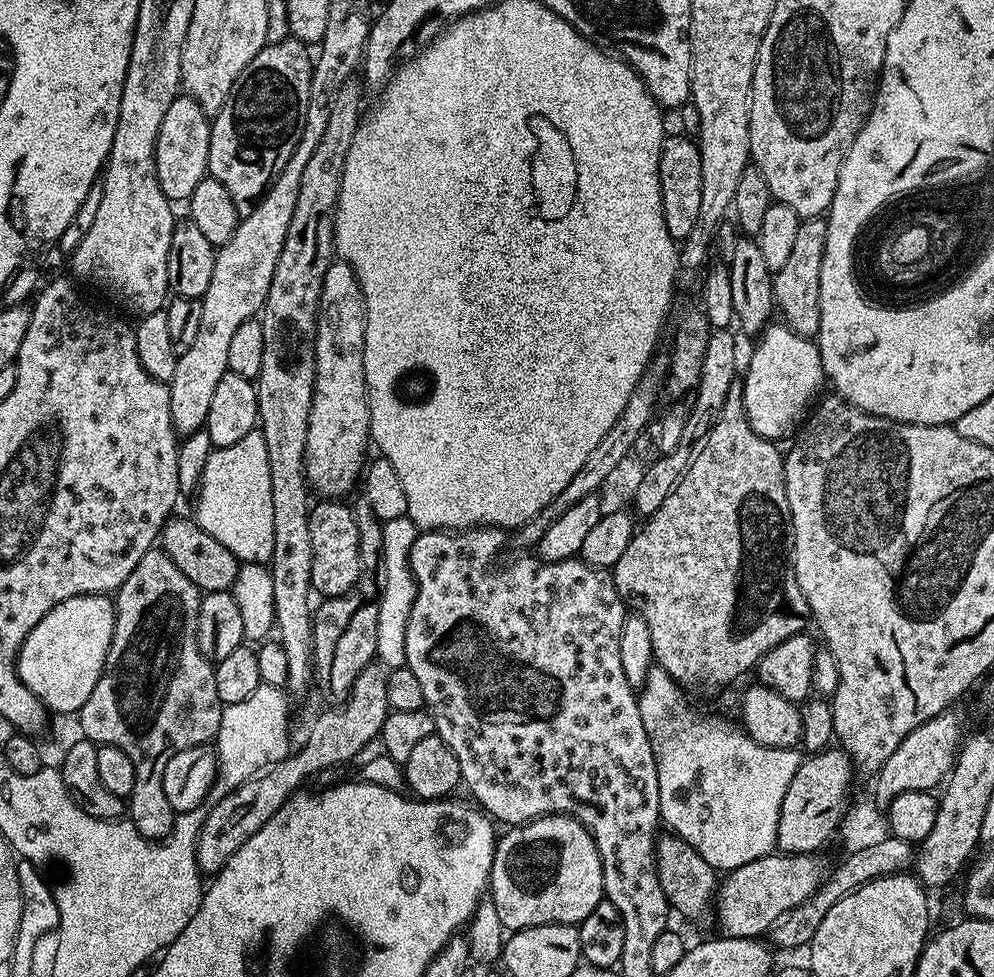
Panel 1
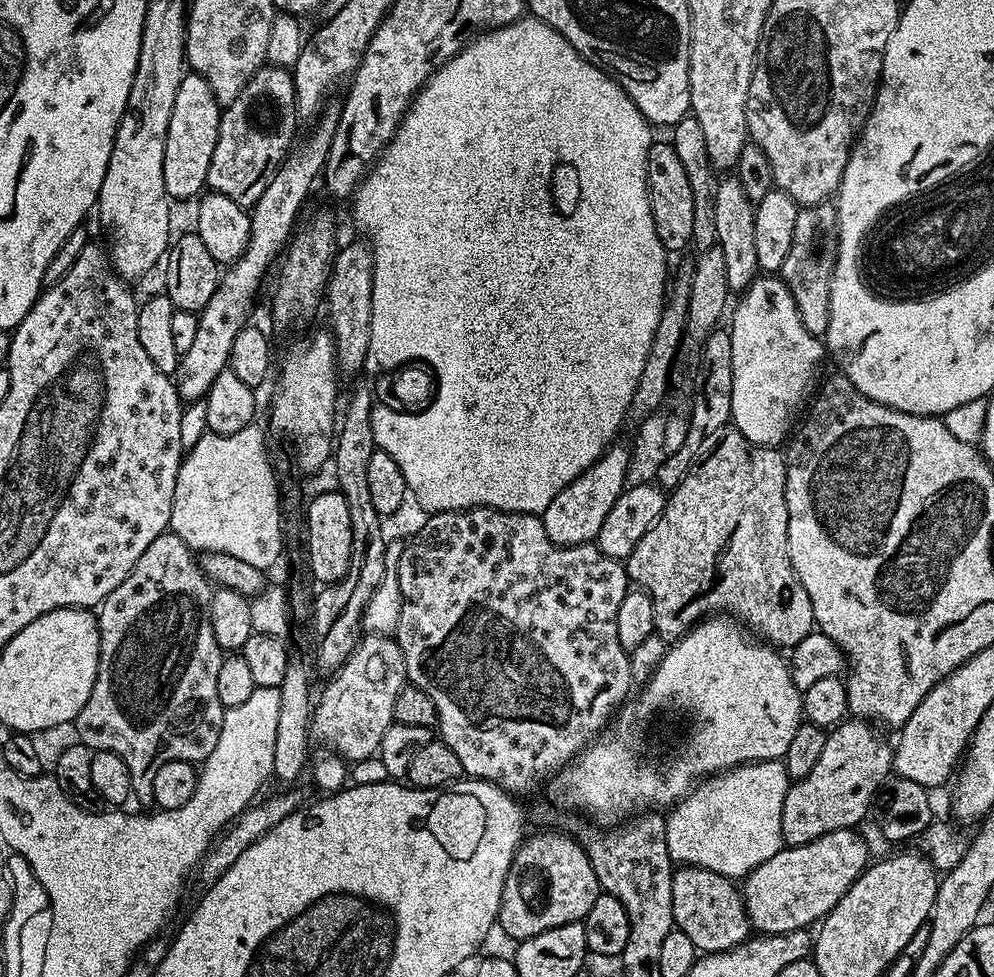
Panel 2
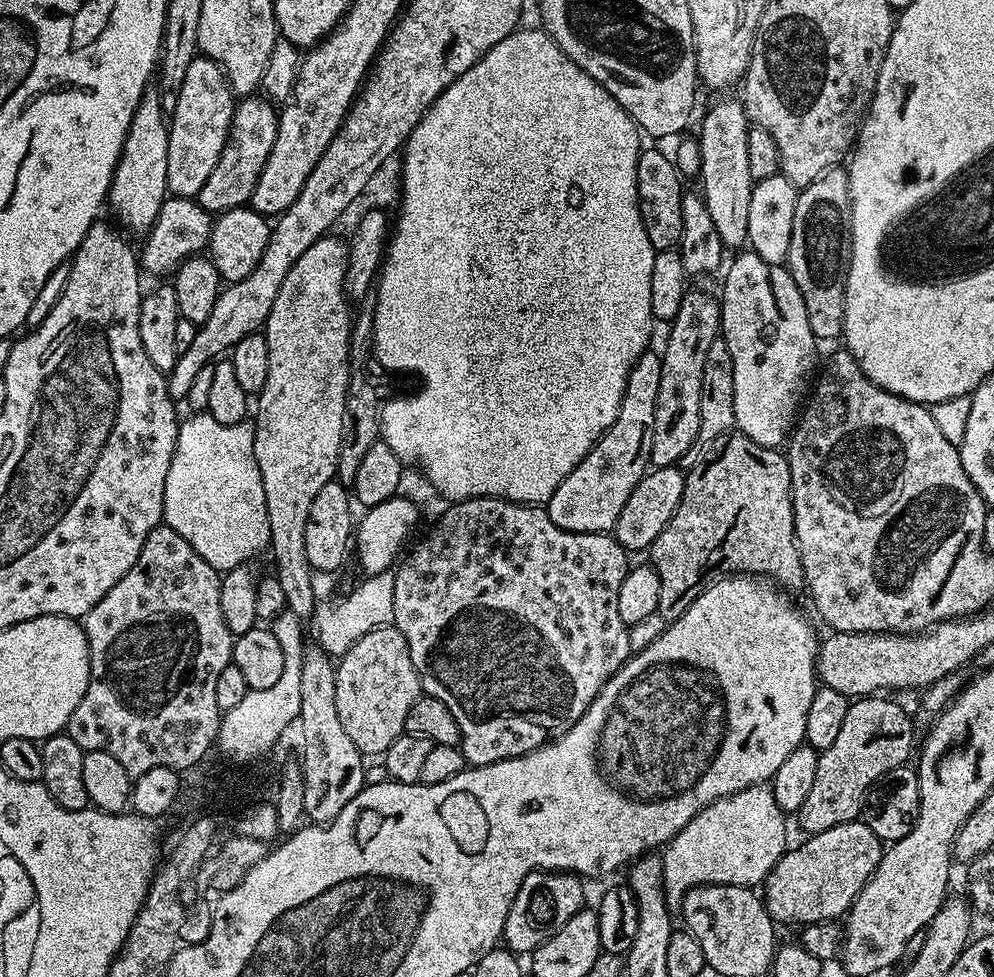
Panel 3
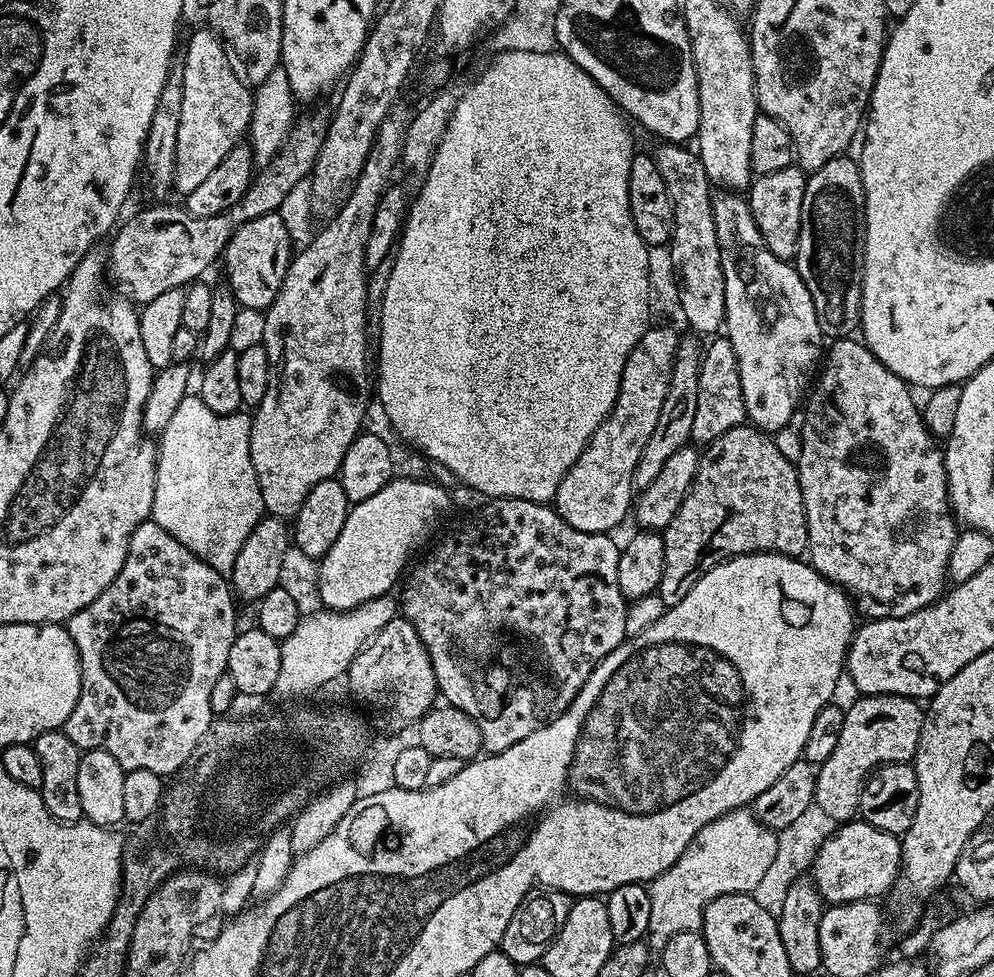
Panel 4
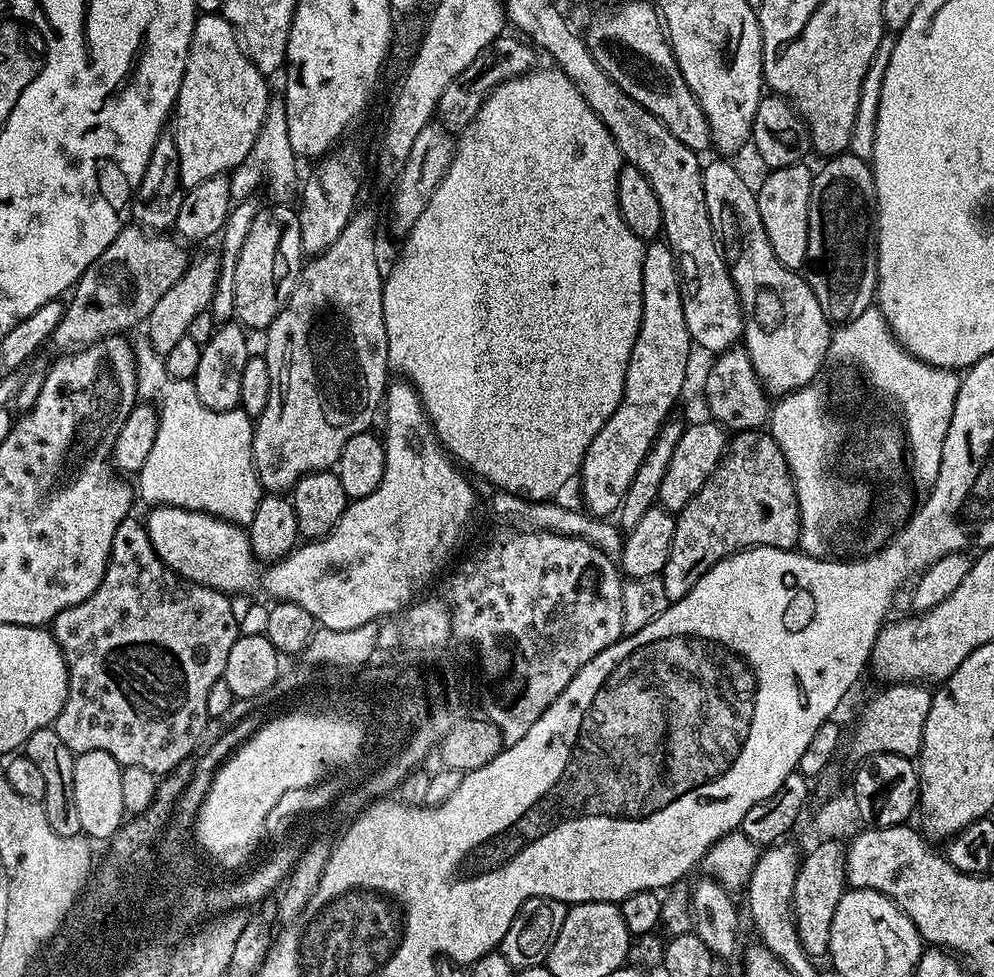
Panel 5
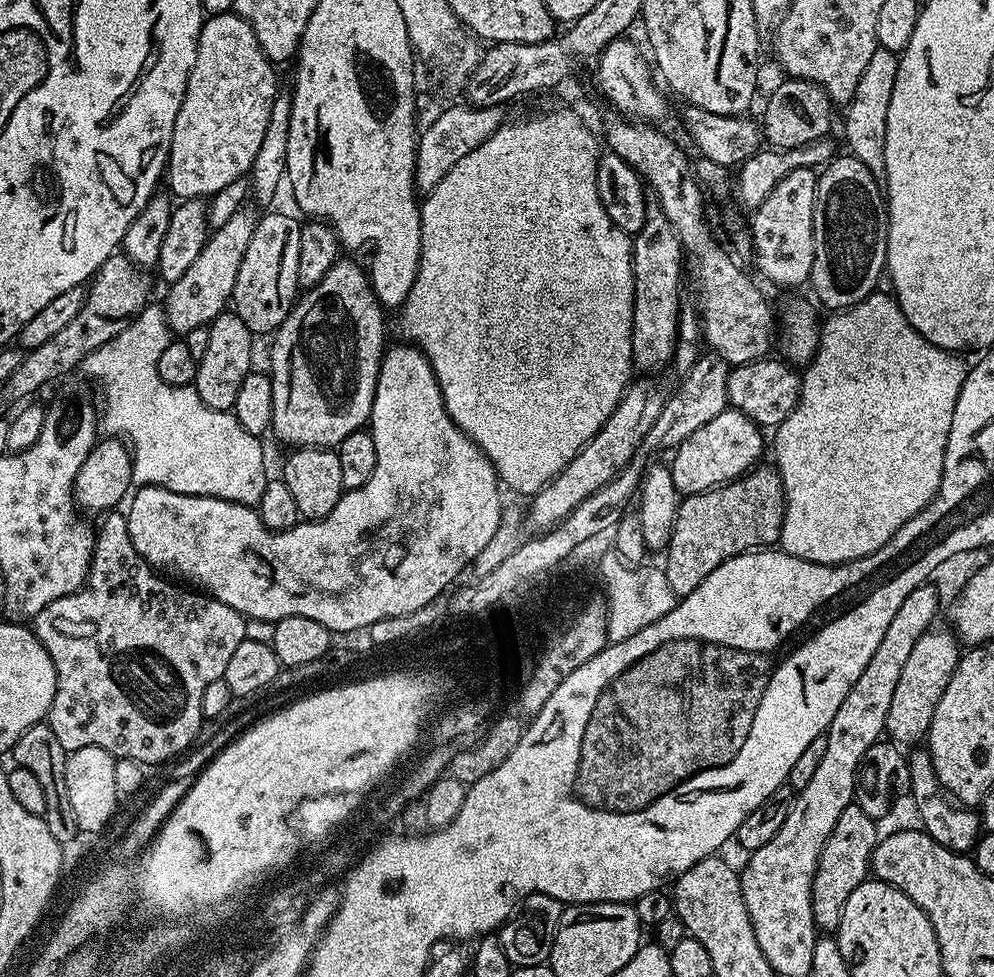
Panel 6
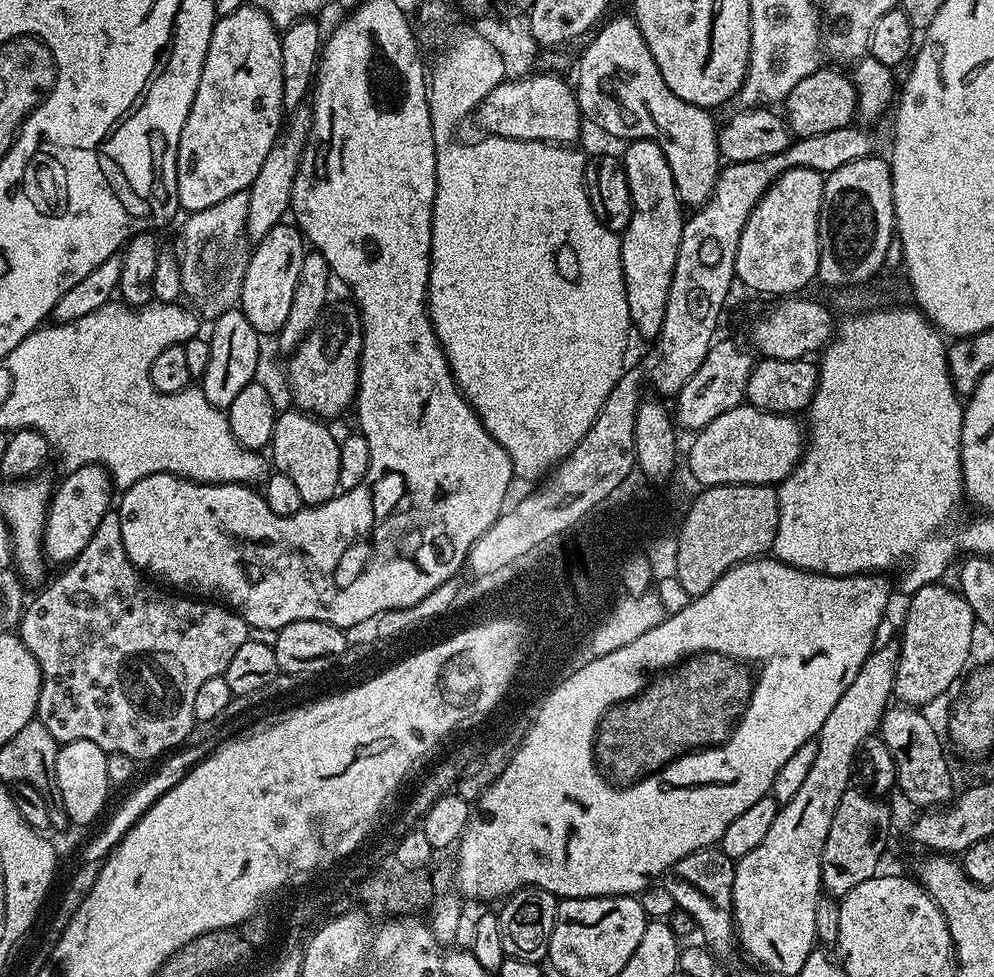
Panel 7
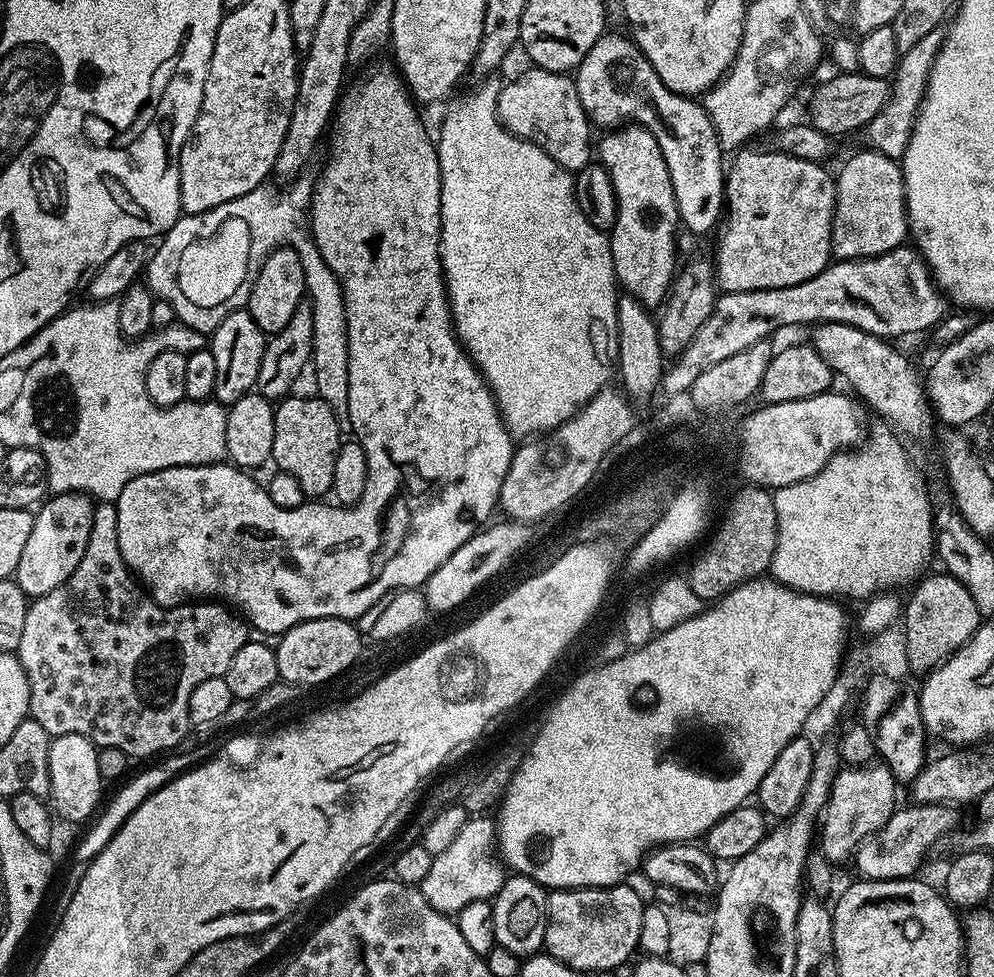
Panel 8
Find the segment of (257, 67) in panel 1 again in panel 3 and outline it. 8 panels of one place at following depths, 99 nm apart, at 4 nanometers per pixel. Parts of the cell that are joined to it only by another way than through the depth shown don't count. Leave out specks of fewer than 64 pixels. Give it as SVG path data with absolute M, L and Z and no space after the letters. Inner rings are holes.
M260 94L243 97L233 107L230 130L218 162L214 170L210 170L210 178L206 178L198 194L200 207L210 213L219 214L247 205L251 201L254 186L258 186L260 181L262 166L266 166L266 158L270 158L270 150L274 146L277 115L277 105Z

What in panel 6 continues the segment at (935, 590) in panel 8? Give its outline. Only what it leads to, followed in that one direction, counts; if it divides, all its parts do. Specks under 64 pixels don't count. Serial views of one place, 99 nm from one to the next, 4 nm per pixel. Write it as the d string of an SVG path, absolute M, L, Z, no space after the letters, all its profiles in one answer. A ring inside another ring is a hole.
M932 626L924 632L918 642L914 642L914 650L910 650L910 659L902 669L898 690L894 690L894 702L890 702L890 714L886 714L884 723L887 735L897 745L916 746L927 737L938 698L942 698L942 690L946 690L950 678L956 673L962 644L955 631L944 628Z

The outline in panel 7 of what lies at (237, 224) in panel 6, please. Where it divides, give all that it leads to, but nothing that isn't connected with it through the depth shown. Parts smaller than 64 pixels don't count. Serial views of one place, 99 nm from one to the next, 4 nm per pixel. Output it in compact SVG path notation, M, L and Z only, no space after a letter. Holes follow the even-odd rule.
M302 103L290 112L282 128L282 135L271 148L266 162L258 170L249 194L249 210L246 212L244 232L249 241L262 239L275 224L281 223L289 215L292 203L292 187L296 171L300 168L300 159L304 153L304 144L308 141L308 131L312 125L312 110L307 103Z

